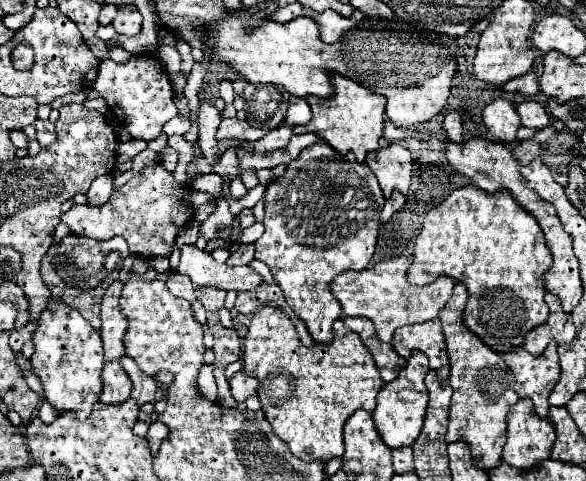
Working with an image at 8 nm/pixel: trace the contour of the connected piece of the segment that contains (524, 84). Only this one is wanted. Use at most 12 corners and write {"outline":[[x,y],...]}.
{"outline":[[534,71],[508,81],[502,89],[522,95],[538,93]]}

